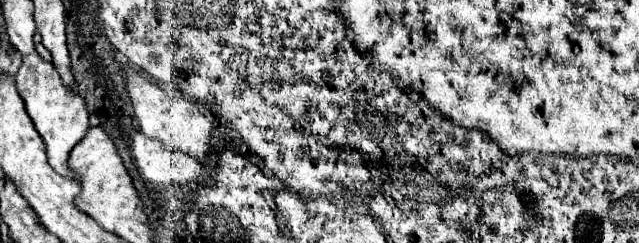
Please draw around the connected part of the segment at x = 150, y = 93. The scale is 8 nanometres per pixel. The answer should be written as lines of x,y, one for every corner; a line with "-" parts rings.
120,63
120,65
124,67
124,73
126,73
126,81
128,81
126,91
130,95
134,115
138,117
142,133
152,139
160,139
168,151
180,149
180,151
204,161
210,153
210,141
212,141
210,135
212,135
214,127
218,125
218,121
212,115
206,115
194,99
190,99
182,93
168,93
162,87
148,83
144,77
134,73
126,63

